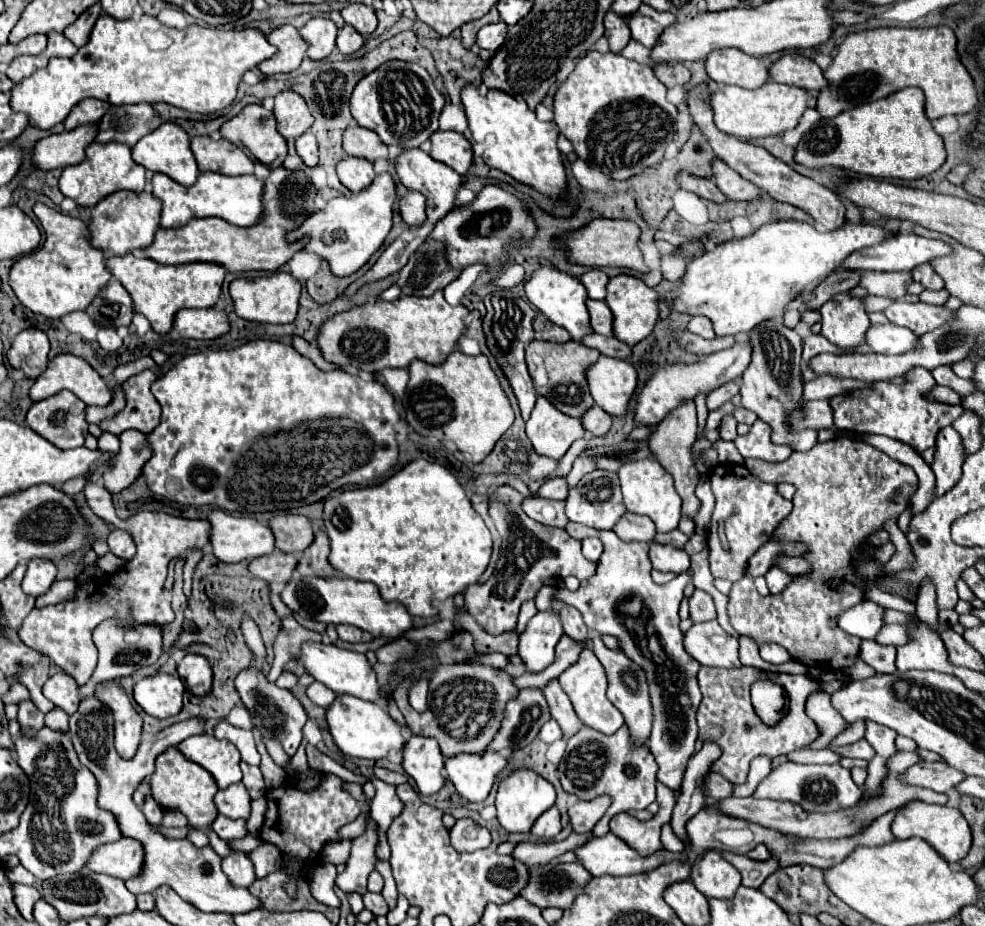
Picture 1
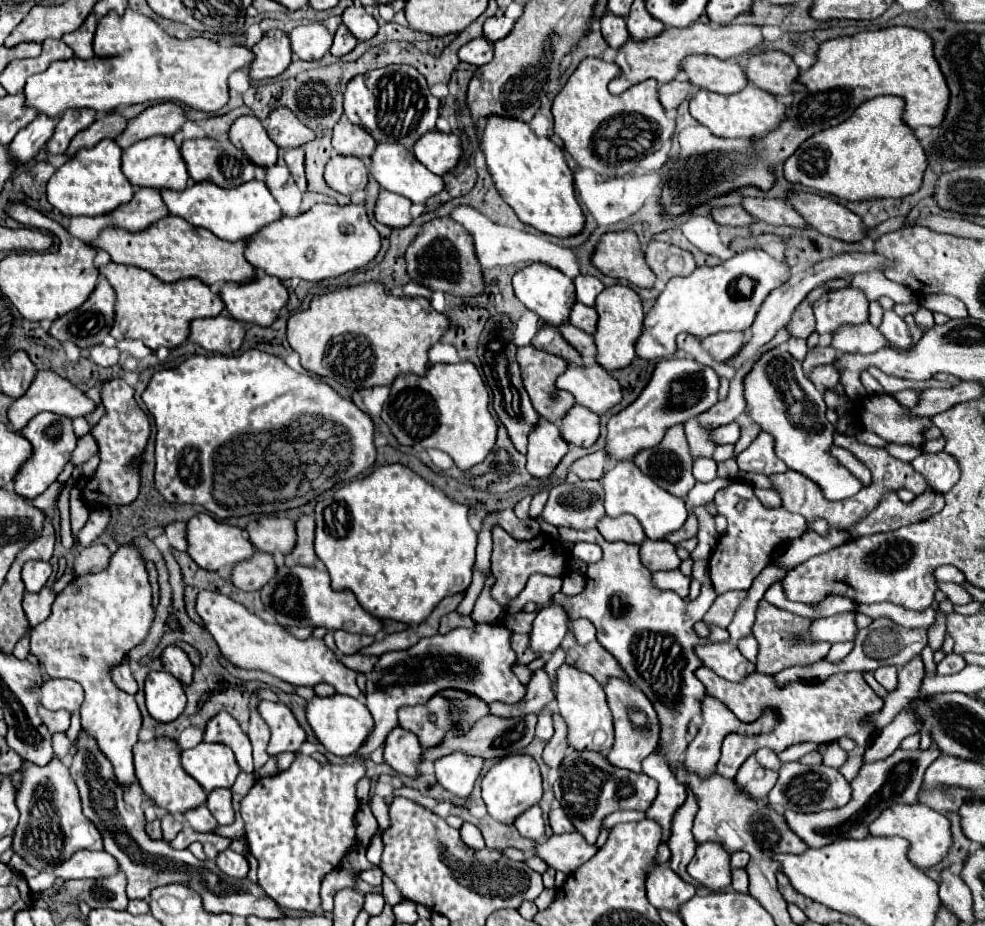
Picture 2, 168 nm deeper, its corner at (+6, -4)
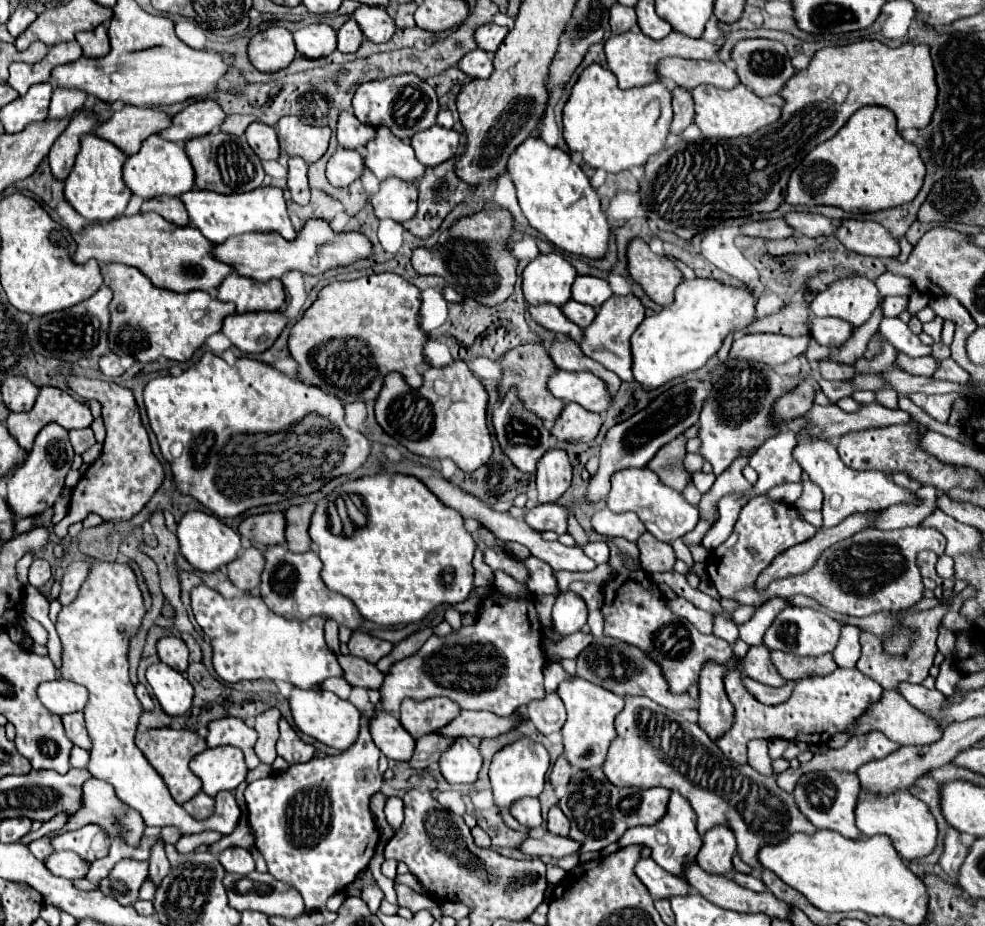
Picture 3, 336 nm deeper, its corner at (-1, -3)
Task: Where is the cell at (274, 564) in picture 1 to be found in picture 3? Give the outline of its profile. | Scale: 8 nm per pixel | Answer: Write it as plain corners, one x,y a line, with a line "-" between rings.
242,549
234,561
226,565
226,575
242,591
252,591
260,585
262,575
262,551
258,549

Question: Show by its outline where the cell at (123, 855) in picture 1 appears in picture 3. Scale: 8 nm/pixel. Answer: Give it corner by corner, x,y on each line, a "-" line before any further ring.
58,851
52,853
44,865
50,869
52,875
56,877
64,877
64,879
82,879
86,877
90,865
86,865
86,861
82,861
76,853
70,851

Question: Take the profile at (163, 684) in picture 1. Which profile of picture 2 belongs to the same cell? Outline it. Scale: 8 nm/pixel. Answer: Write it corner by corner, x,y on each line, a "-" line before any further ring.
151,672
145,680
145,706
157,722
175,720
185,708
185,692
177,678
167,672

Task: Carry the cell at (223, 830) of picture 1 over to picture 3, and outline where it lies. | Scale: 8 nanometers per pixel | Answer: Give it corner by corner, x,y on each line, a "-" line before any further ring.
198,793
198,795
192,797
190,801
186,801
182,807
184,807
192,817
206,819
206,817
210,817
210,813
214,811
214,799
212,799
212,797
206,797
206,793

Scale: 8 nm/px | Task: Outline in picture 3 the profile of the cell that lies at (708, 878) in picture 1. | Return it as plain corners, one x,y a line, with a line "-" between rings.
716,825
704,833
702,849
696,855
696,861
704,871
712,875
726,875
732,869
734,853
736,853
734,833
724,825

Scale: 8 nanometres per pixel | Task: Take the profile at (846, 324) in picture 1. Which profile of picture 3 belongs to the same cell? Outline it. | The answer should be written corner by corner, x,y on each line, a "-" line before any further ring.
848,275
832,281
810,303
810,311
818,317
838,317
854,327
866,323
878,307
878,287
862,275

